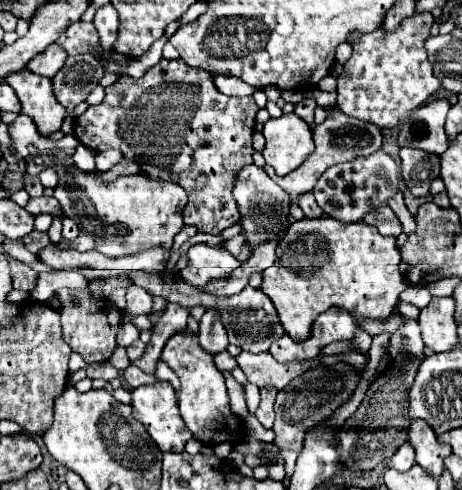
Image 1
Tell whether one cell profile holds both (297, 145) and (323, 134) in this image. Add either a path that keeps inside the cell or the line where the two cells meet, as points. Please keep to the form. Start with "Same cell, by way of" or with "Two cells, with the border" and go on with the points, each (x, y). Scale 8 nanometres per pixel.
Two cells, with the border (266, 164), (274, 168), (276, 176), (281, 177), (297, 170), (314, 151), (313, 130)

